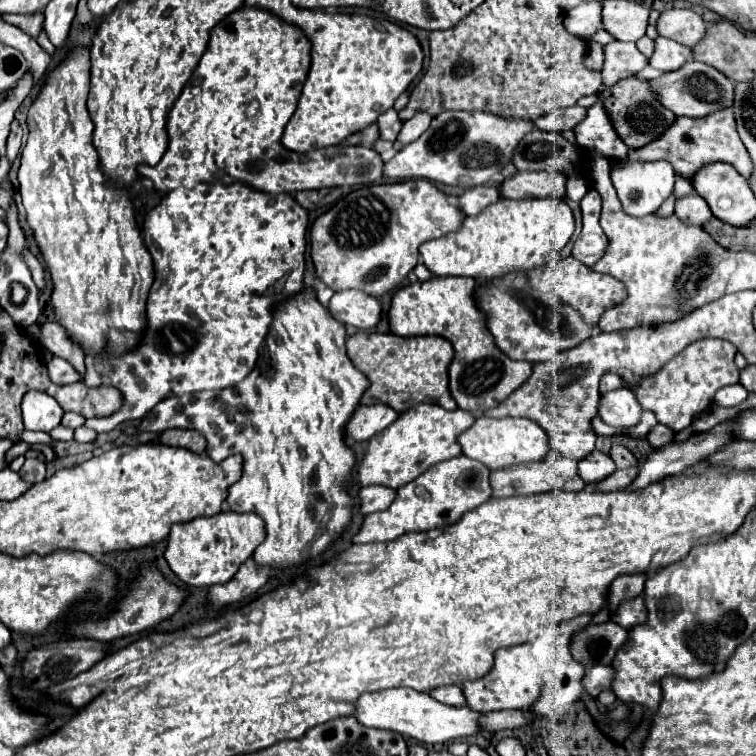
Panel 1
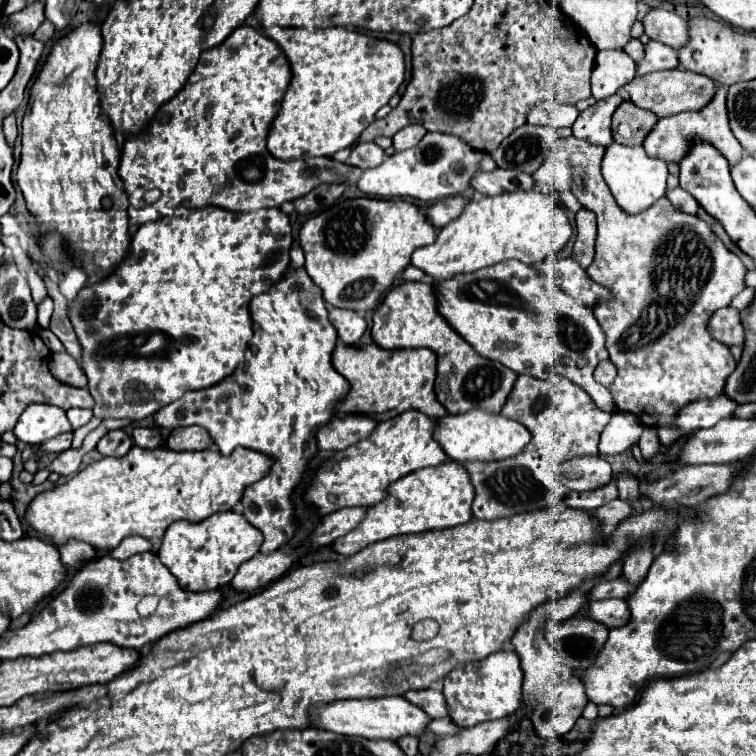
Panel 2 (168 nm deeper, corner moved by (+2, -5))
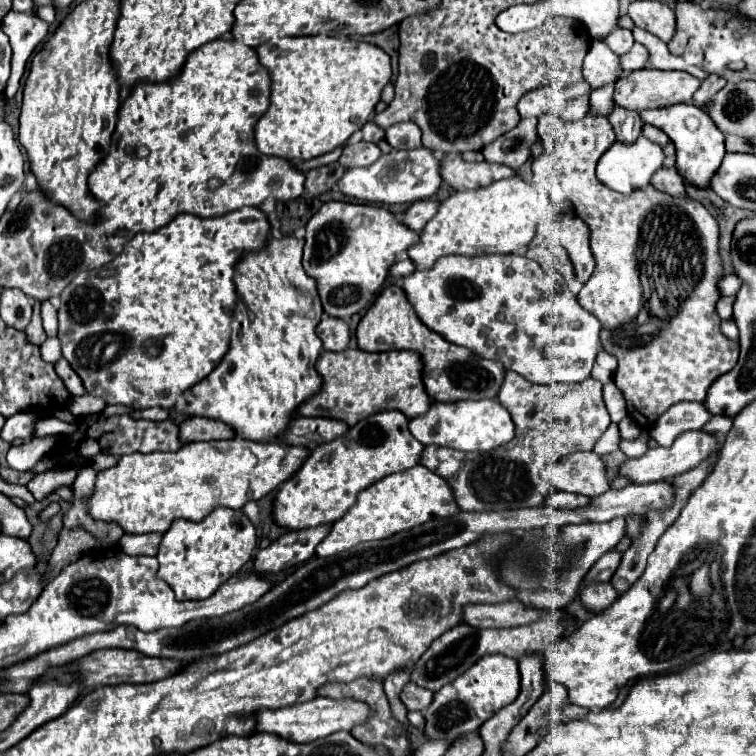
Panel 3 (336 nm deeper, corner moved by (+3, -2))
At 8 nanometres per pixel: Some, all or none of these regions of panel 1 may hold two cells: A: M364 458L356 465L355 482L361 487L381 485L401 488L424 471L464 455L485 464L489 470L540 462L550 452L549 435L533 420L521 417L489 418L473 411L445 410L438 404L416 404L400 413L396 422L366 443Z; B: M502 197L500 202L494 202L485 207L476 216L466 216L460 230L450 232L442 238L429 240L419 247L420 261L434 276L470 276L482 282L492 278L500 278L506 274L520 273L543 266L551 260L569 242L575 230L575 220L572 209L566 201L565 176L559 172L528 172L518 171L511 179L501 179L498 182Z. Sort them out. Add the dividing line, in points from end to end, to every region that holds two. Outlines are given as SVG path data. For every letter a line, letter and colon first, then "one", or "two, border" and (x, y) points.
A: two, border (477, 414), (474, 422), (458, 436), (457, 440), (463, 454)
B: two, border (502, 197), (509, 197), (511, 199), (529, 197), (565, 199)

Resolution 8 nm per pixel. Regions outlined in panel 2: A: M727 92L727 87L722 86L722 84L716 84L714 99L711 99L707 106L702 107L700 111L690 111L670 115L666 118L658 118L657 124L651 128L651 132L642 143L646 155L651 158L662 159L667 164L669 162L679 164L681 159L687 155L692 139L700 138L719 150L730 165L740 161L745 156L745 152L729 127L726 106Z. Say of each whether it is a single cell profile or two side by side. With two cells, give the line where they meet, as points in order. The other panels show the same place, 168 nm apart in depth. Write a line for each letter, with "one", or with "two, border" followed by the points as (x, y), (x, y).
A: one

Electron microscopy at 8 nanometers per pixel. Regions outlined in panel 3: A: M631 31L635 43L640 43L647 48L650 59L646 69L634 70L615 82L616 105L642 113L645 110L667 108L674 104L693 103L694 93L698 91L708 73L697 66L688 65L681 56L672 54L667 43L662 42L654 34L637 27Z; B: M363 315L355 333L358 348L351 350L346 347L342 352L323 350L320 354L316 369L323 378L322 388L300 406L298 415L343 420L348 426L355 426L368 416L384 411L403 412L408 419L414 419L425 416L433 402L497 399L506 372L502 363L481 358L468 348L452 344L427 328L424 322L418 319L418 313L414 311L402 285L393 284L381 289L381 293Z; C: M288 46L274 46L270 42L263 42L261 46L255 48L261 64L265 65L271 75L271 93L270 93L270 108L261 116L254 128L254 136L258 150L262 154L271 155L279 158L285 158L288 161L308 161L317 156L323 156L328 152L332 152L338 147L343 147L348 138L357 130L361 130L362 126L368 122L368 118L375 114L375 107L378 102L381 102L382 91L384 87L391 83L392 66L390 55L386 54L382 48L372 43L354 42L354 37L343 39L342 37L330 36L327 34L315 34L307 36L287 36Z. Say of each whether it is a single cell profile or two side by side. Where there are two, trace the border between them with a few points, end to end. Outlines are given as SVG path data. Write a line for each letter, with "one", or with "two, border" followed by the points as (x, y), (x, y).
A: two, border (647, 67), (687, 71), (701, 81)
B: two, border (358, 347), (370, 351), (413, 349), (423, 361), (421, 380), (427, 395), (433, 401)
C: one

